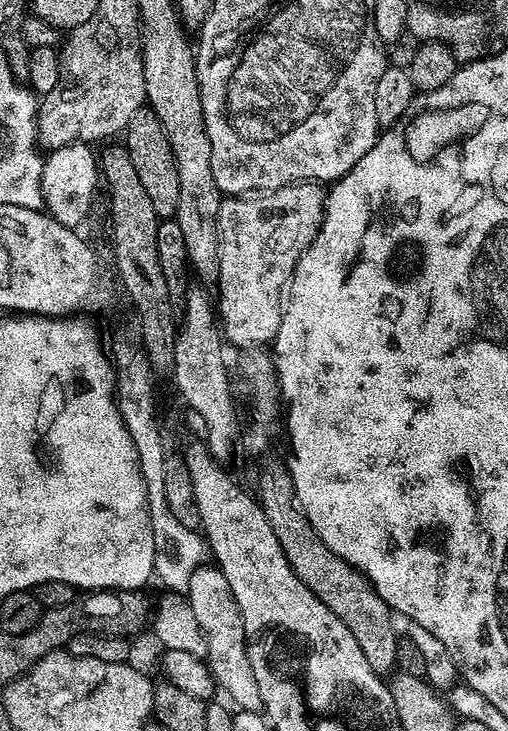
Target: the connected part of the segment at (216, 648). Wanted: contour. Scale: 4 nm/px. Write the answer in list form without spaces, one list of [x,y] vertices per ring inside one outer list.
[[[201,566],[190,578],[186,599],[194,610],[194,618],[198,618],[200,635],[206,638],[204,641],[206,663],[217,682],[219,691],[225,692],[236,703],[237,709],[247,709],[248,700],[259,701],[260,695],[258,686],[254,682],[254,674],[250,670],[242,614],[238,610],[238,602],[234,602],[230,582],[226,582],[219,568]]]

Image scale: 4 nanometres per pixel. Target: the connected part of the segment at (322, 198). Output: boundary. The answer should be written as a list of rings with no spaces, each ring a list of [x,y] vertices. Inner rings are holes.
[[[305,182],[302,184],[287,184],[284,188],[273,188],[271,192],[263,194],[248,194],[221,199],[218,218],[216,219],[216,229],[218,230],[218,262],[220,263],[220,278],[218,289],[220,288],[220,302],[218,298],[218,312],[222,319],[222,332],[229,345],[237,344],[240,348],[252,348],[264,346],[264,343],[275,341],[276,331],[280,325],[280,314],[282,305],[286,300],[286,289],[289,280],[292,279],[292,272],[296,269],[296,264],[302,258],[302,254],[314,242],[314,238],[320,232],[320,226],[324,223],[324,208],[326,205],[326,192],[319,183]]]

